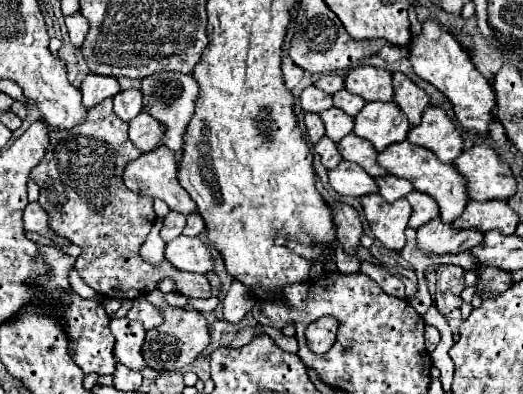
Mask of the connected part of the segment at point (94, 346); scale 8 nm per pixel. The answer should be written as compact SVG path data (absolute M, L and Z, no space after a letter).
M74 291L72 293L72 305L66 309L66 313L62 315L64 317L64 323L66 323L66 329L68 329L68 337L70 337L70 351L72 351L72 359L80 365L84 374L98 373L98 375L112 375L114 373L114 365L116 365L116 359L114 359L114 337L108 329L108 315L104 311L102 305L98 305L96 301L86 301L86 299L80 299Z

